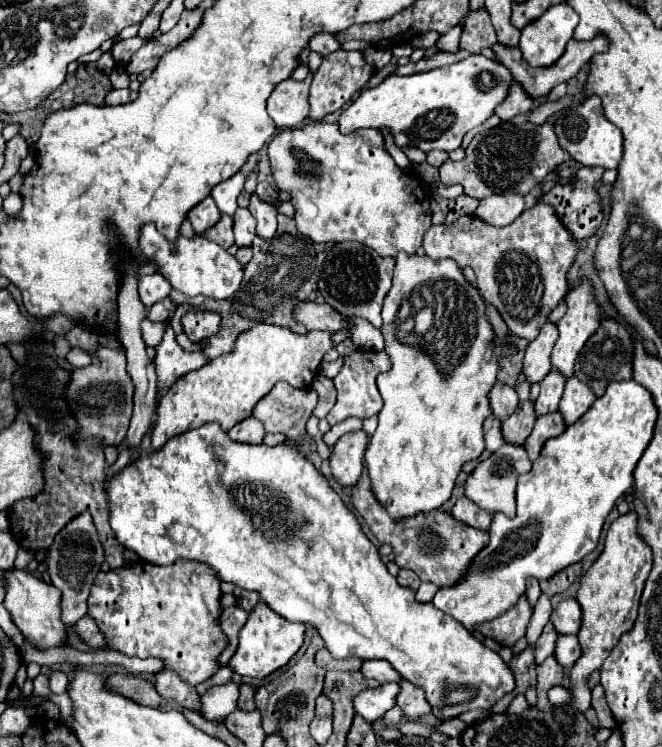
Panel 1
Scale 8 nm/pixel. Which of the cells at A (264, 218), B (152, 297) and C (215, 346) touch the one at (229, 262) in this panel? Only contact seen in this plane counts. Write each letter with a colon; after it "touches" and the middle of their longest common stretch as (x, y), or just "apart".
A: apart
B: touches (165, 279)
C: touches (220, 299)

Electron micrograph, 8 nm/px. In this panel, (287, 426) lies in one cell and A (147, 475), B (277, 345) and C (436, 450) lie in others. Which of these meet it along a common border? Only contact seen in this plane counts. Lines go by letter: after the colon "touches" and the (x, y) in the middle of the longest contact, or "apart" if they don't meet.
A: touches (292, 444)
B: touches (272, 388)
C: apart

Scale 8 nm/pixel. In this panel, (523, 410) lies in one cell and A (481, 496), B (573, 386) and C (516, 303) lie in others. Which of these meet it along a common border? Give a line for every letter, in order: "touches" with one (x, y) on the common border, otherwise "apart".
A: touches (514, 442)
B: apart
C: apart

